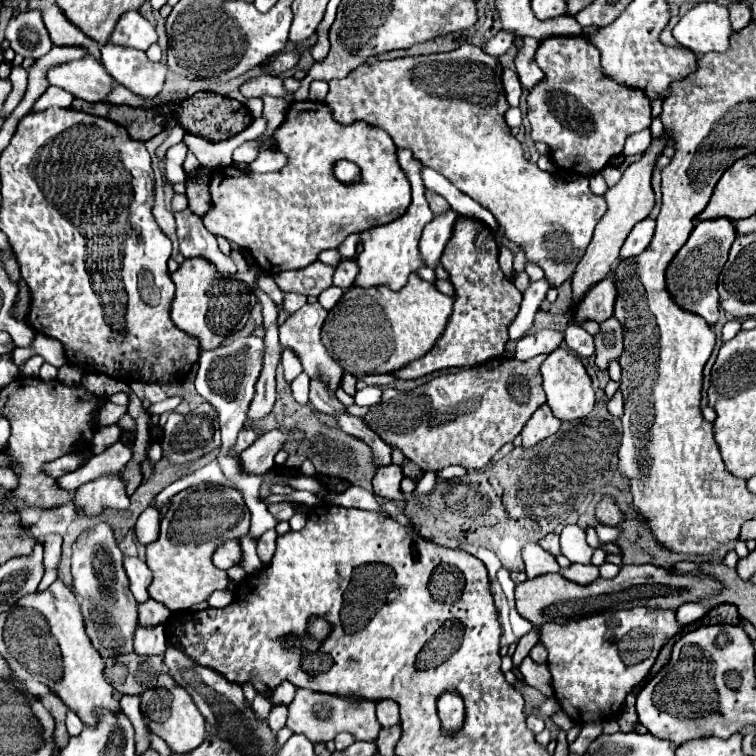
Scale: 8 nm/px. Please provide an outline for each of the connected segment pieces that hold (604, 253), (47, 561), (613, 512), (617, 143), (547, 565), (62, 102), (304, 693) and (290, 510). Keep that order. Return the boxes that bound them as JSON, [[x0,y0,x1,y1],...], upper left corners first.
[[572,134,668,304],[38,534,62,592],[596,498,622,526],[526,36,650,176],[522,544,560,578],[32,86,74,110],[286,690,380,742],[268,502,296,522]]

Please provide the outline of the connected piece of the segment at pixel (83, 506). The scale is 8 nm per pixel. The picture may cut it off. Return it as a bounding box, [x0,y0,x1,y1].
[72,474,130,516]

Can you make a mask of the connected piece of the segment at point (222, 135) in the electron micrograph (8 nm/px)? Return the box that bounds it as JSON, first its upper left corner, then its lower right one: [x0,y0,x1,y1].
[176,92,252,142]

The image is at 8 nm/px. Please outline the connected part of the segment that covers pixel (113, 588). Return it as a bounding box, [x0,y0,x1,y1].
[72,524,138,658]

